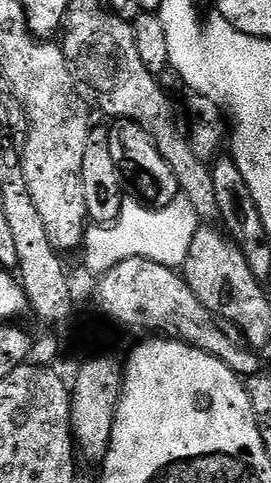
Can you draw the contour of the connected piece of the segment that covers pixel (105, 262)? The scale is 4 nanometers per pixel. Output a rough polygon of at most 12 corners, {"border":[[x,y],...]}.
{"border":[[182,194],[159,210],[124,199],[85,229],[94,276],[138,257],[183,267],[200,216]]}

